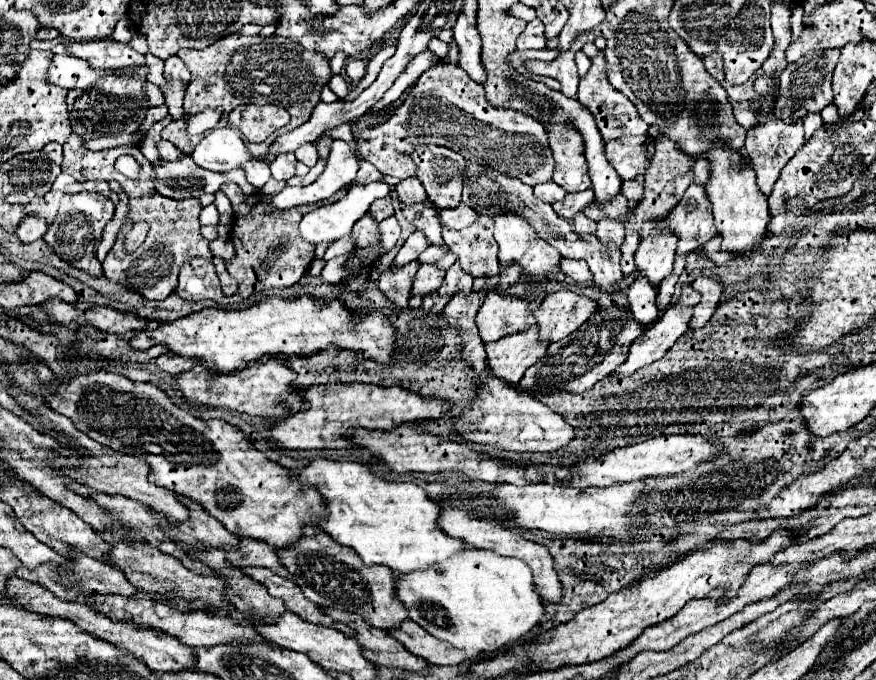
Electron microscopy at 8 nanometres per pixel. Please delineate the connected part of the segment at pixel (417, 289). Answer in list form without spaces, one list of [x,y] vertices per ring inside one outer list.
[[[420,266],[414,280],[412,294],[420,294],[420,296],[432,294],[442,286],[442,280],[444,280],[444,270],[438,270],[434,266]]]

